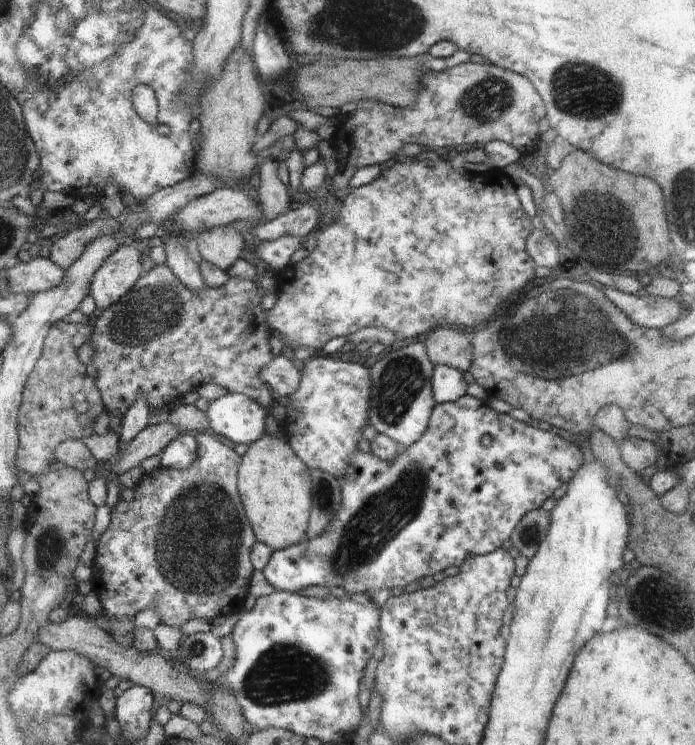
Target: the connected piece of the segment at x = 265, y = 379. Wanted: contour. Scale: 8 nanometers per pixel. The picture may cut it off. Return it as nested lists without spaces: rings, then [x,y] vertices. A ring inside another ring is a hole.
[[[280,355],[259,371],[259,378],[275,397],[286,397],[298,387],[299,372],[292,361]]]

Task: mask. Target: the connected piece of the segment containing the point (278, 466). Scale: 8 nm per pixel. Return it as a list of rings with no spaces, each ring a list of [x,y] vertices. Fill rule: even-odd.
[[[264,435],[241,457],[237,490],[257,542],[273,551],[286,549],[305,538],[311,510],[309,469],[298,458],[286,438]]]

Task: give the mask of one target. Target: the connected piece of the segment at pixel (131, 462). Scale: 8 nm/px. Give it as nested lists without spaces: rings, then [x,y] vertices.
[[[169,421],[148,426],[136,438],[122,450],[120,460],[116,460],[110,470],[121,475],[124,472],[142,464],[142,460],[149,458],[151,455],[158,455],[161,451],[178,436],[181,429],[174,427]]]

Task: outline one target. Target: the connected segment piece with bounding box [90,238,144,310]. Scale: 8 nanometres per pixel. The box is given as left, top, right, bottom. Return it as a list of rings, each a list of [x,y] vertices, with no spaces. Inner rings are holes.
[[[129,238],[122,241],[118,250],[104,260],[90,283],[90,296],[98,308],[106,310],[138,282],[144,272],[141,256],[140,246]]]

